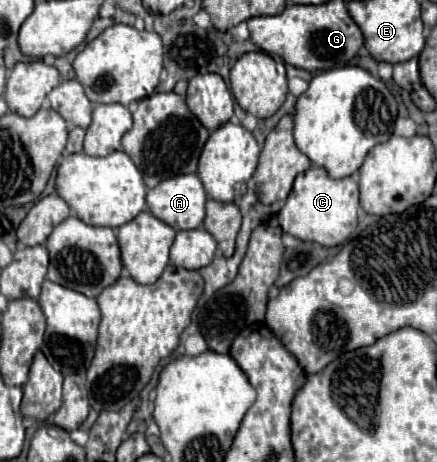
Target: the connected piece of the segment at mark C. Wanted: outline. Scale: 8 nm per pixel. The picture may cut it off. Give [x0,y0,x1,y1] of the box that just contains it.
[279,167,359,247]

